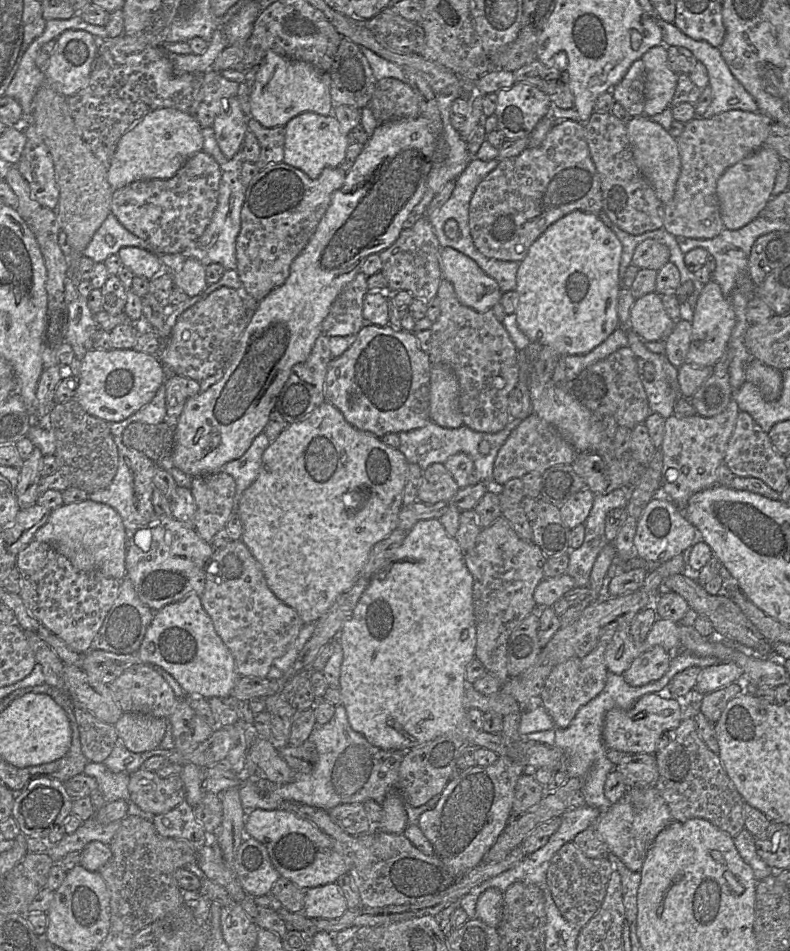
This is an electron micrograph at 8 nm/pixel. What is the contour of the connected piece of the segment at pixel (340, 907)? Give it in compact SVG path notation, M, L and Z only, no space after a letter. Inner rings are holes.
M336 883L309 888L302 913L311 919L336 919L347 911L347 902Z

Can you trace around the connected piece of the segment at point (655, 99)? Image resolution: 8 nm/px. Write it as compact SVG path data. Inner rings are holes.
M665 45L650 48L641 59L646 70L643 115L654 116L671 106L679 73L675 73L669 68Z

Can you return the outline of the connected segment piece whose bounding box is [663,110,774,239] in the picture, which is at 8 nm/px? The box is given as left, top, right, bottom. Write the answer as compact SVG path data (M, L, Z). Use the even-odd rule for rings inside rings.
M743 110L726 111L709 119L694 117L686 122L682 133L676 138L680 154L681 171L674 195L663 207L663 228L675 237L712 239L718 236L724 229L724 225L716 190L717 181L727 168L764 146L773 123L774 121L764 113L753 113Z

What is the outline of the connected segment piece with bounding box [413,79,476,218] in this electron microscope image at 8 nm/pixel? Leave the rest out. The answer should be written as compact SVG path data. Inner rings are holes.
M461 79L461 86L463 91L437 95L437 104L443 124L442 138L447 144L447 155L443 160L434 162L429 172L425 194L413 210L413 214L420 218L424 216L427 207L443 186L449 181L454 181L472 159L467 149L467 141L451 124L453 101L462 97L468 98L470 103L472 96L476 94L474 82Z

